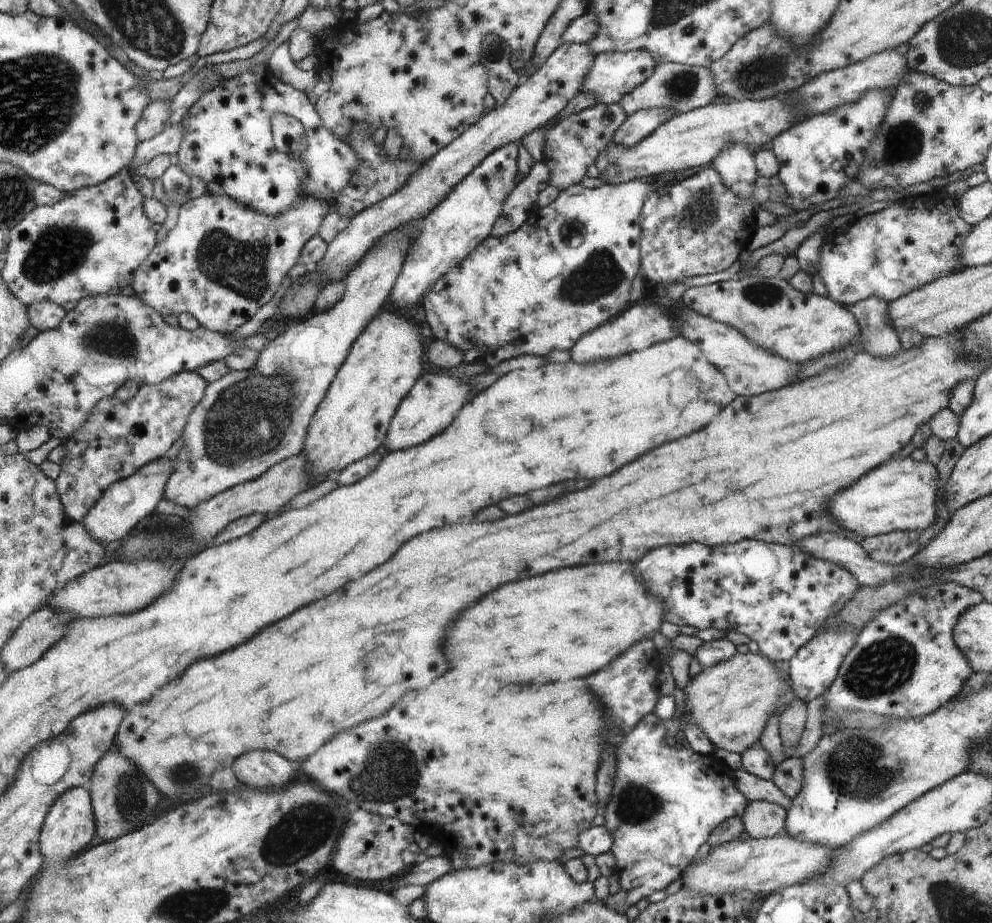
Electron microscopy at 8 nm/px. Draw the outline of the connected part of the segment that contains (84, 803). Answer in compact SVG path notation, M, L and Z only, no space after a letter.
M84 788L71 789L50 810L42 834L42 851L50 862L62 864L70 861L70 858L77 858L78 854L83 854L82 850L86 850L88 842L94 838L94 828L97 826L94 826L96 816L93 814L93 806L90 806L90 796Z

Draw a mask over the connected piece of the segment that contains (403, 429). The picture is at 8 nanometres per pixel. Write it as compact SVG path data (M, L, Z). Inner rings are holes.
M428 371L397 410L389 426L389 438L386 438L385 448L388 452L408 450L429 442L438 434L445 433L452 425L454 418L461 413L462 406L469 402L470 390L472 390L470 383L458 376L448 376L442 372L432 374Z

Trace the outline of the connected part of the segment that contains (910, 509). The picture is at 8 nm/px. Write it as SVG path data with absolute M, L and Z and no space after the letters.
M899 454L890 458L885 465L870 470L865 477L840 490L830 500L830 516L842 524L848 532L860 538L902 532L921 532L928 528L936 516L936 490L939 473L936 466L912 458L902 458Z

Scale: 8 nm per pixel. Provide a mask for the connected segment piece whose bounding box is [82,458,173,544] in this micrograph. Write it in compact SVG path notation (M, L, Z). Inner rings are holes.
M160 458L142 466L137 473L122 481L114 482L101 495L100 501L86 514L82 520L86 531L97 542L116 542L130 534L136 525L149 514L156 512L158 502L163 499L165 485L172 474L173 460Z

